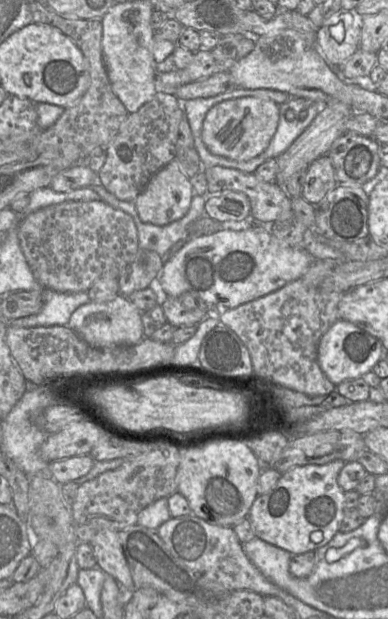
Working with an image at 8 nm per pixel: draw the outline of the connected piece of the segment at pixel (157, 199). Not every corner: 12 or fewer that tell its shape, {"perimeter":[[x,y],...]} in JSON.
{"perimeter":[[174,159],[134,203],[143,222],[164,226],[187,214],[190,179]]}

